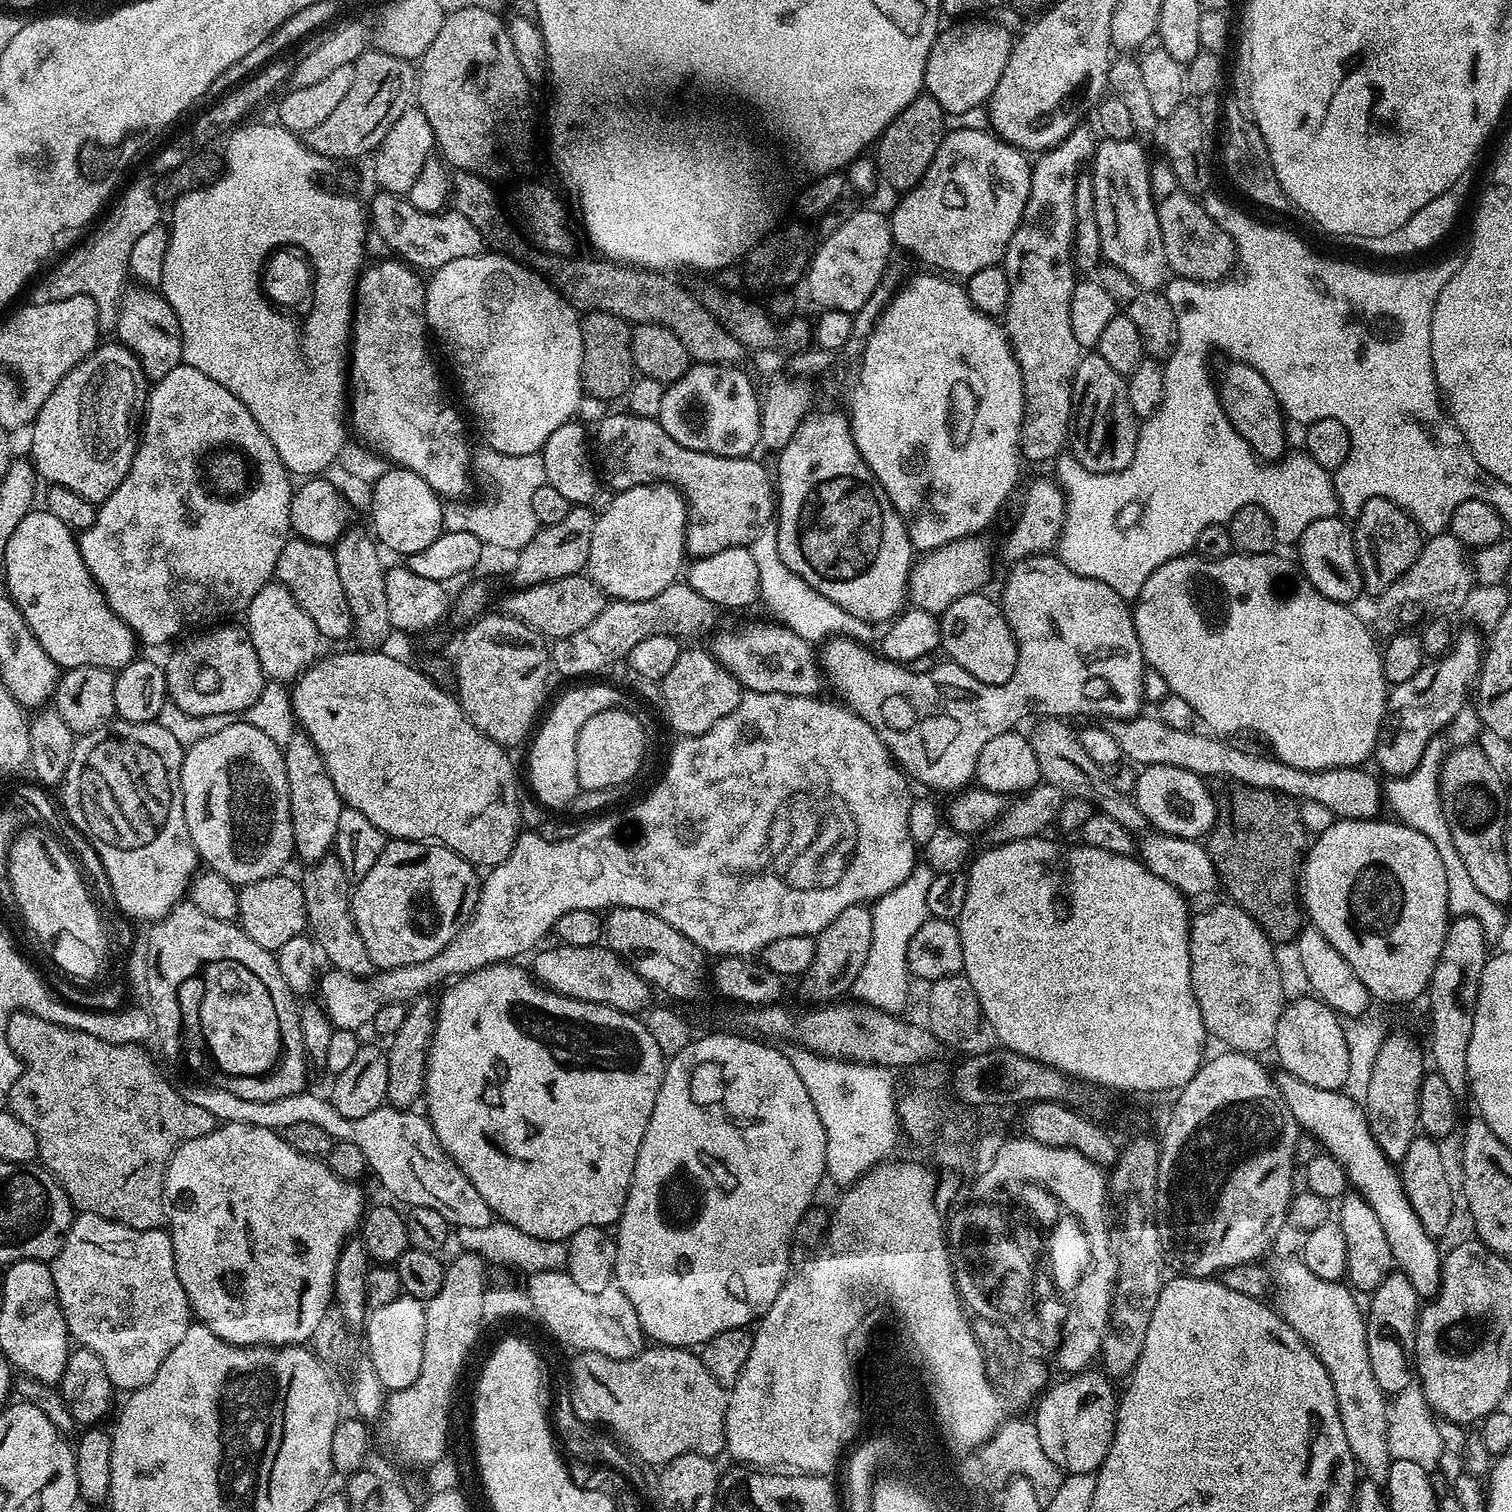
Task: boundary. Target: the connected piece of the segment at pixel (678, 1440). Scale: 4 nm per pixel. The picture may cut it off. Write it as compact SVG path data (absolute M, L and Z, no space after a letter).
M648 1346L634 1358L615 1360L597 1352L577 1351L572 1360L572 1406L588 1425L603 1426L637 1461L663 1466L689 1452L713 1458L725 1451L724 1427L728 1409L725 1385L712 1377L695 1351Z

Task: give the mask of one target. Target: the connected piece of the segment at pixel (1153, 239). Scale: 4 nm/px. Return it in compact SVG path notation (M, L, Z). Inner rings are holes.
M1101 139L1090 161L1094 184L1094 210L1097 212L1098 231L1101 235L1103 259L1112 264L1126 278L1138 282L1138 286L1153 290L1163 289L1170 273L1166 262L1166 250L1162 246L1162 230L1158 230L1157 201L1152 200L1152 180L1148 177L1148 156L1139 139Z

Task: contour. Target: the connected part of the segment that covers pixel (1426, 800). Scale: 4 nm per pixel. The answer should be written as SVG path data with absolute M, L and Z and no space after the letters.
M1465 706L1460 713L1449 722L1443 733L1434 737L1426 746L1422 754L1422 762L1414 766L1414 770L1405 776L1397 776L1389 779L1382 788L1382 800L1393 812L1399 823L1405 824L1408 828L1418 830L1418 834L1426 834L1430 842L1434 842L1434 850L1442 857L1442 866L1446 866L1446 894L1448 895L1448 910L1453 917L1469 916L1478 918L1482 922L1482 930L1489 941L1496 942L1496 939L1504 932L1504 912L1505 909L1499 904L1490 902L1490 898L1485 898L1478 891L1478 886L1474 886L1474 881L1470 878L1466 866L1462 866L1462 858L1458 858L1458 850L1454 850L1452 839L1450 838L1450 826L1446 822L1444 807L1440 805L1440 767L1444 764L1444 757L1448 755L1450 746L1460 748L1463 744L1470 744L1479 741L1482 733L1480 714L1475 707Z

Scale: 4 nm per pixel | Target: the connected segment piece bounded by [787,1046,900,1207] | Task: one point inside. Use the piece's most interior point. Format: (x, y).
(856, 1103)

